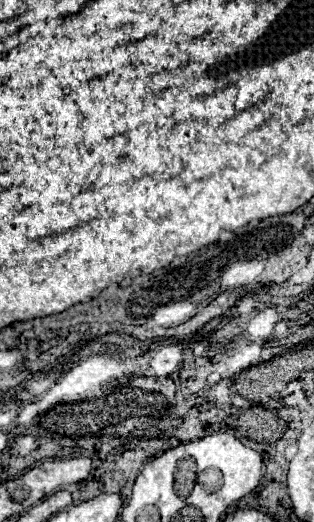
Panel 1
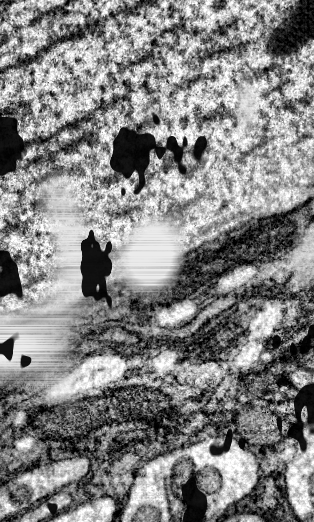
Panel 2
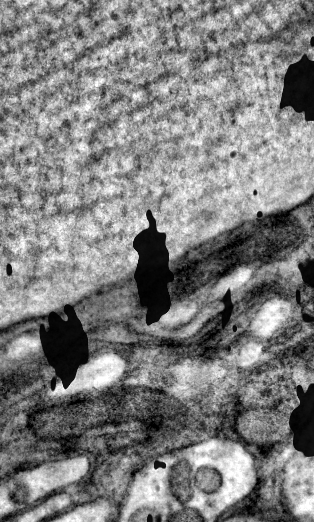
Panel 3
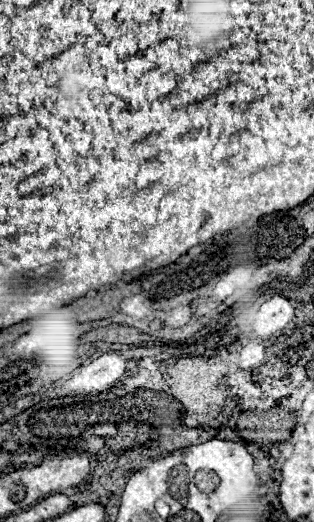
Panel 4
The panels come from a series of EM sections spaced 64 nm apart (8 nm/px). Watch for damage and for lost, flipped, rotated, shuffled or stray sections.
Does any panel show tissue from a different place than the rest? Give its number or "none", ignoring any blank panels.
none

